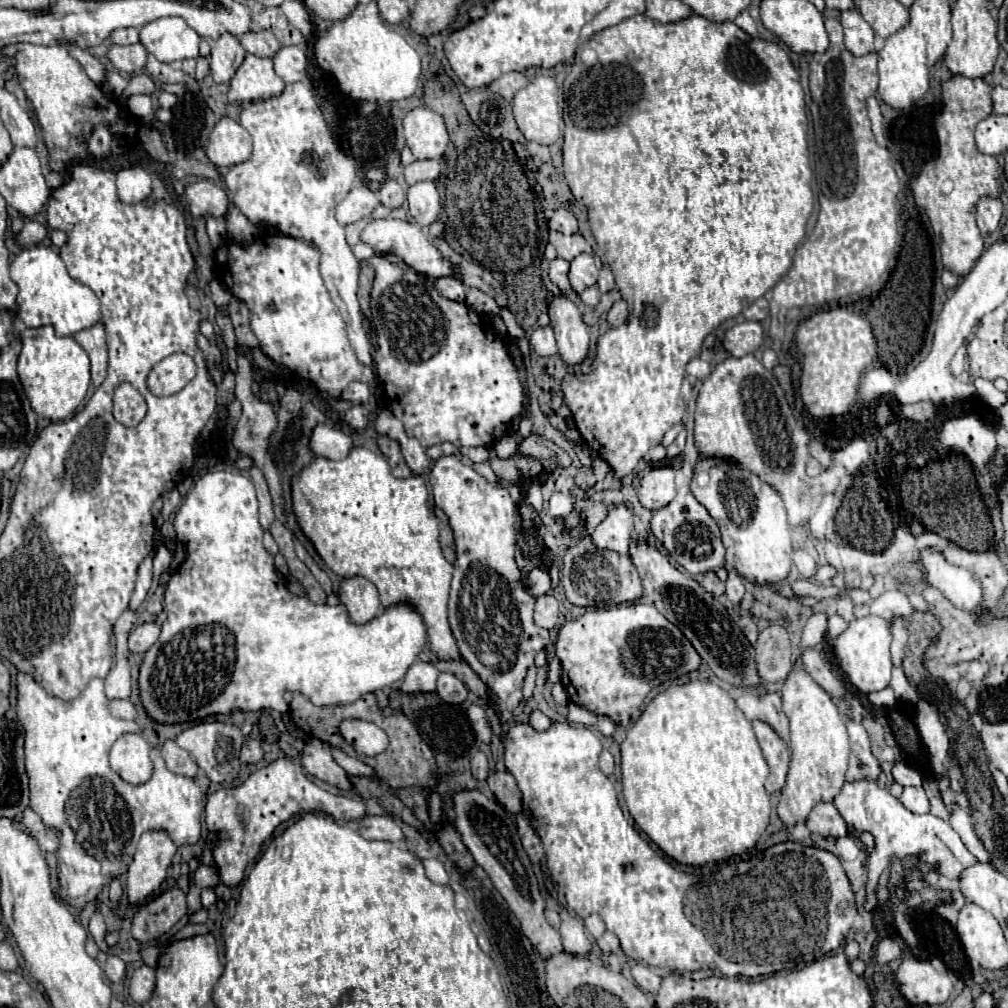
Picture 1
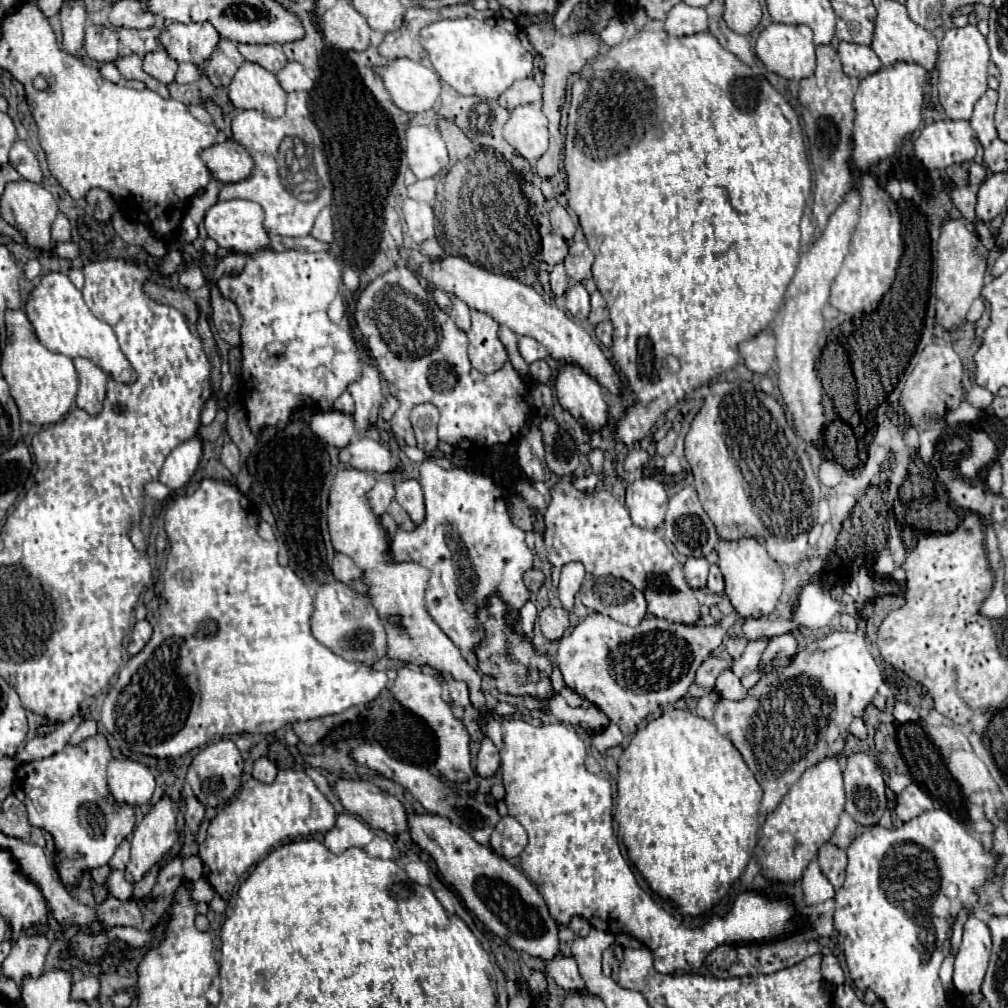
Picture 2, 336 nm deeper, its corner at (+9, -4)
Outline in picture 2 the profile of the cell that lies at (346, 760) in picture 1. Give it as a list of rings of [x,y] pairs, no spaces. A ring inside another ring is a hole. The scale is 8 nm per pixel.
[[[409,815],[409,827],[413,841],[431,855],[437,863],[439,873],[447,883],[451,883],[467,909],[475,913],[475,917],[495,935],[503,937],[515,951],[525,951],[533,957],[541,957],[551,961],[559,951],[559,925],[549,915],[549,909],[535,889],[535,885],[511,863],[499,857],[491,847],[479,845],[469,833],[463,833],[445,817],[439,815]],[[455,837],[455,849],[453,849]],[[457,837],[459,837],[459,853],[457,853]]]

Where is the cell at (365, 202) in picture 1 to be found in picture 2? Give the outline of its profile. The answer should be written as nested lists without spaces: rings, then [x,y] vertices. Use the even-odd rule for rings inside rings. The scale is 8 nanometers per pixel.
[[[325,207],[319,213],[319,217],[317,217],[317,221],[311,229],[311,237],[315,237],[317,241],[323,241],[323,243],[333,241],[333,219],[331,219],[331,209],[329,207]]]

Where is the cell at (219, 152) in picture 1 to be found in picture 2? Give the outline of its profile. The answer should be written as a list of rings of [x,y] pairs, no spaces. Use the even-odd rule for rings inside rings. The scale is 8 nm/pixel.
[[[233,139],[205,149],[201,153],[201,159],[209,167],[211,175],[221,183],[245,181],[255,169],[255,161],[251,161],[251,155]]]

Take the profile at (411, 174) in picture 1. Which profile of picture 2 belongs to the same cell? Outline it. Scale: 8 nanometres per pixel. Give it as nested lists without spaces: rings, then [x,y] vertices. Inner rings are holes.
[[[423,179],[417,181],[415,185],[411,185],[407,189],[409,197],[415,201],[423,201],[423,203],[433,203],[435,201],[435,181],[433,179]]]

